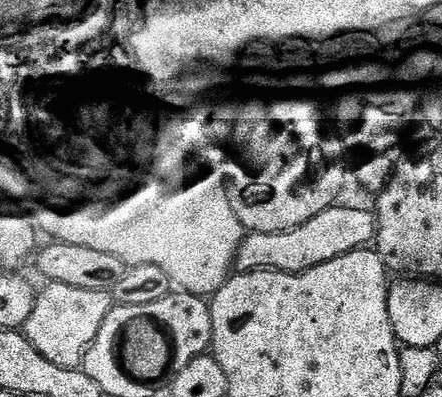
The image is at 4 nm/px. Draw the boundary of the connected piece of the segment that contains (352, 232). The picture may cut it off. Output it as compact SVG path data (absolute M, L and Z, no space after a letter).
M344 203L333 205L303 227L286 233L249 233L241 242L235 269L237 273L275 271L276 273L306 273L331 259L351 255L351 251L370 248L377 240L377 214L365 209L348 209Z

